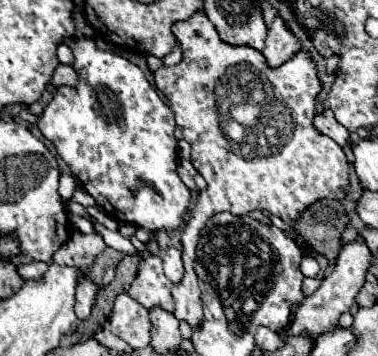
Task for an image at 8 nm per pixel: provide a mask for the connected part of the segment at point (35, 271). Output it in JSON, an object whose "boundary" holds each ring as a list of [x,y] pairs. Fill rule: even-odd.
{"boundary":[[[31,262],[27,266],[17,268],[17,272],[23,280],[39,280],[45,274],[45,270],[47,270],[47,264],[43,264],[43,262]]]}

